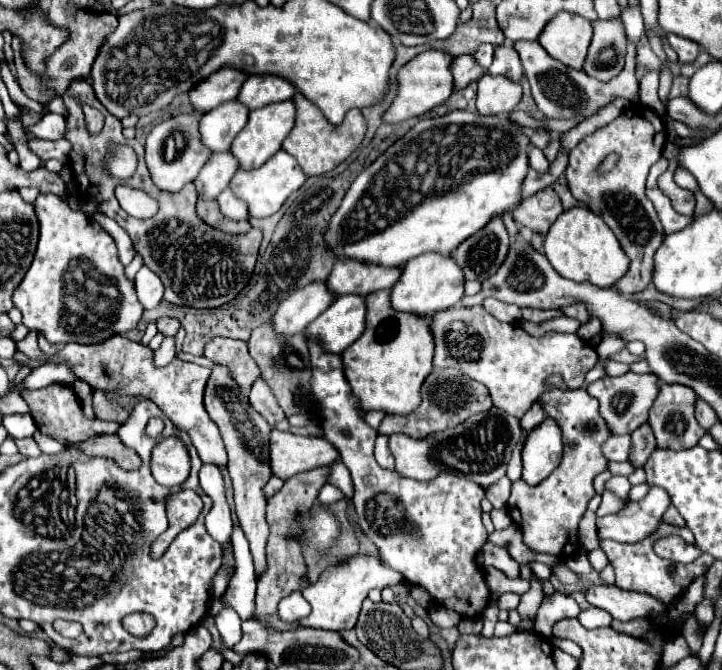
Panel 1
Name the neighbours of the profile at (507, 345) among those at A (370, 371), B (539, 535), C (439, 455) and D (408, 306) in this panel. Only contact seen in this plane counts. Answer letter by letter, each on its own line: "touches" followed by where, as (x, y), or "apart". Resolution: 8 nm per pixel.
A: touches (433, 342)
B: touches (575, 388)
C: touches (506, 412)
D: touches (443, 310)

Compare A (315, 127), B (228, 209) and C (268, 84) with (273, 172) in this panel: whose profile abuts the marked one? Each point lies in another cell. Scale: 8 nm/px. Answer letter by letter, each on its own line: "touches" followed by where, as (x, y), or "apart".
A: touches (295, 160)
B: touches (241, 200)
C: apart

